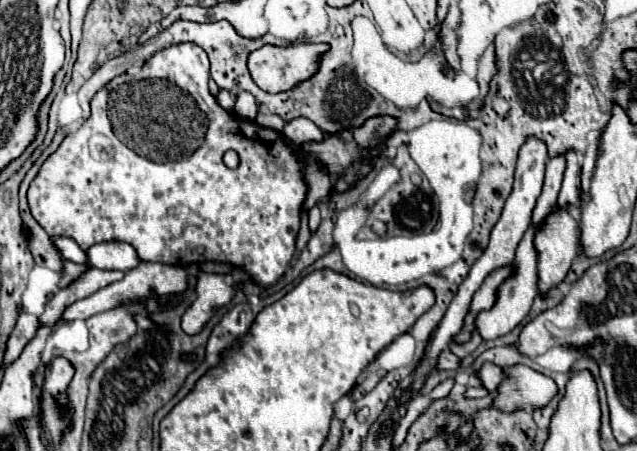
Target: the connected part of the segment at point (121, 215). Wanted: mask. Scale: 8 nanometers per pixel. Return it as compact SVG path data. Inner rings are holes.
M181 43L181 45L173 45L169 49L155 53L139 71L119 75L107 87L97 91L97 95L91 101L91 117L83 123L83 127L77 133L65 137L59 149L43 163L39 175L33 179L27 191L29 207L31 207L35 221L51 237L75 239L81 245L81 249L89 249L91 245L103 243L103 241L125 241L135 247L141 261L159 261L159 263L177 265L177 267L185 267L191 263L219 261L219 263L231 263L235 267L245 269L245 273L251 277L255 285L277 283L289 269L293 255L297 251L295 239L299 235L299 209L303 207L305 191L307 191L305 181L303 181L303 165L299 163L293 149L283 141L283 135L223 111L217 99L209 93L207 81L209 81L209 59L205 51L193 43ZM229 149L239 153L237 169L229 169L223 163L223 155Z

